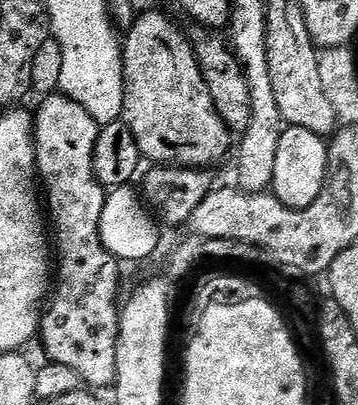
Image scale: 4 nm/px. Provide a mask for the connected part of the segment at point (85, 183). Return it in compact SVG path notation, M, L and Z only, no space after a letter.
M62 94L48 95L44 99L43 105L39 108L39 113L35 116L35 134L32 141L35 145L35 163L36 173L38 174L40 183L45 186L43 189L45 195L45 204L51 223L51 228L55 237L57 236L57 242L55 241L55 254L57 257L57 279L53 284L53 300L55 296L55 305L46 309L45 315L42 317L39 331L37 333L38 339L43 339L43 348L47 351L46 359L52 364L60 364L61 366L70 366L73 370L77 370L80 381L84 385L95 388L107 388L110 389L115 383L115 359L117 358L117 338L119 337L119 313L121 311L120 305L115 305L115 295L119 292L119 268L120 263L115 259L107 249L105 249L104 243L101 242L99 226L101 214L104 210L104 202L106 200L106 189L103 187L99 180L95 176L95 171L92 170L92 155L95 153L95 140L99 136L100 125L95 119L91 117L85 110L85 106L81 106L77 102L73 102L69 97Z

